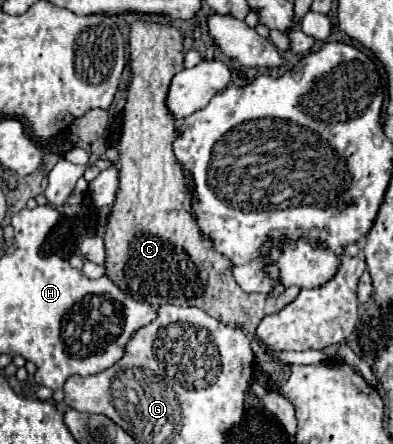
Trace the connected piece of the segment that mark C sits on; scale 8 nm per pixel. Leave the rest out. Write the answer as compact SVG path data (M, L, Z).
M135 22L129 38L131 50L131 86L127 92L121 156L119 156L119 192L105 228L105 276L111 278L127 296L151 306L177 304L197 306L215 320L241 328L253 342L257 364L271 374L273 386L283 384L287 364L277 364L255 340L255 328L263 316L275 314L295 300L299 288L291 286L281 296L247 294L233 280L233 264L219 256L207 238L199 232L191 216L191 198L185 192L187 178L173 154L175 120L167 112L167 84L175 72L183 70L183 36L177 28Z

